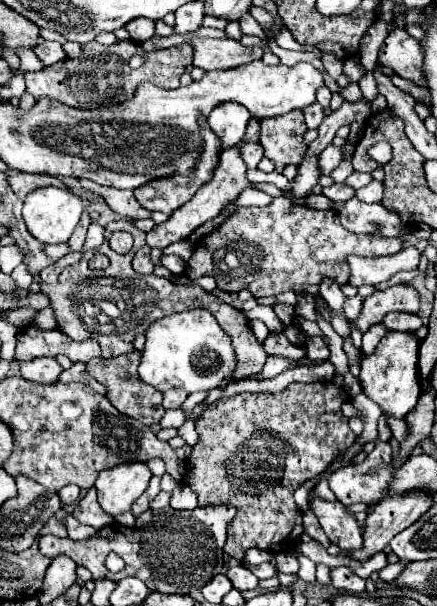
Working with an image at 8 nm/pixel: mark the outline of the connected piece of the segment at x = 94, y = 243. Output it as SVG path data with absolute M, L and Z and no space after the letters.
M92 221L92 223L90 223L90 227L88 227L88 237L86 237L86 243L84 243L82 251L96 249L96 247L100 247L100 245L102 245L102 241L104 241L104 227L102 227L102 225L98 225L96 221Z

